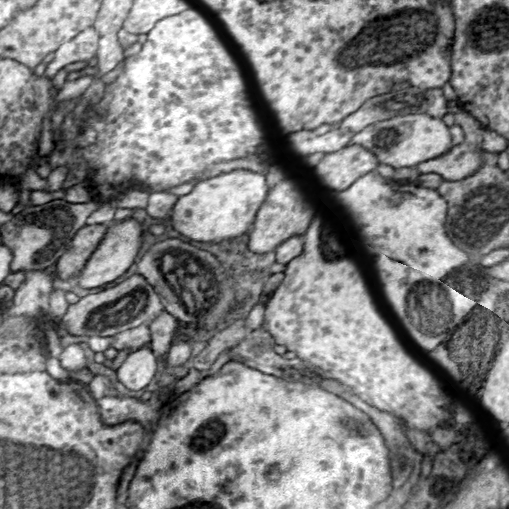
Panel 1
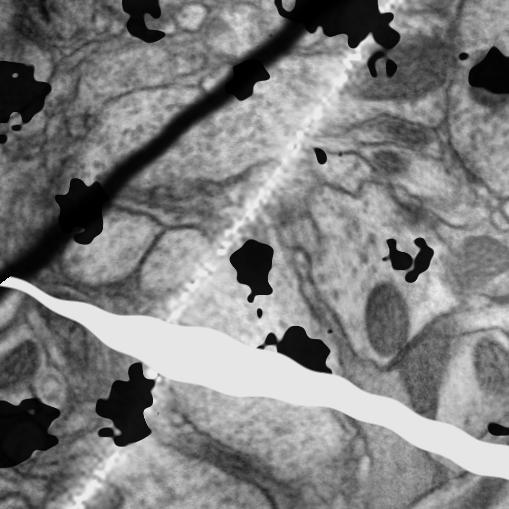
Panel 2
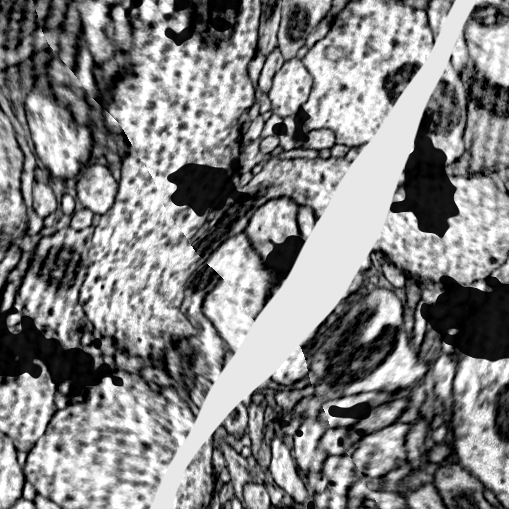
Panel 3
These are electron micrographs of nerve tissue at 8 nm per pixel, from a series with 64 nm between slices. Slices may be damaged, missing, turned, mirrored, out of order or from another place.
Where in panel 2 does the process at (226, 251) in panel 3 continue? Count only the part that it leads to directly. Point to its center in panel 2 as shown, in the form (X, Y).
(108, 250)

